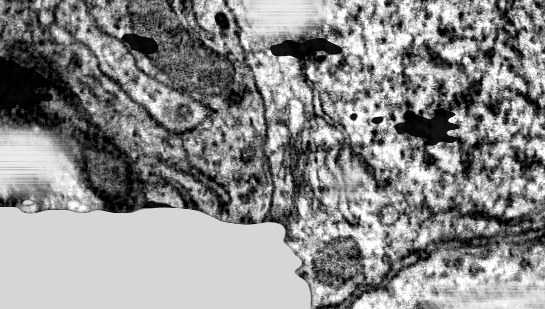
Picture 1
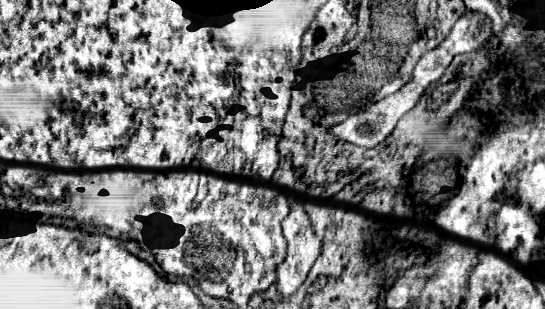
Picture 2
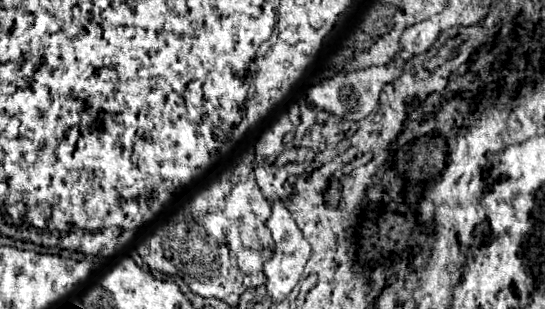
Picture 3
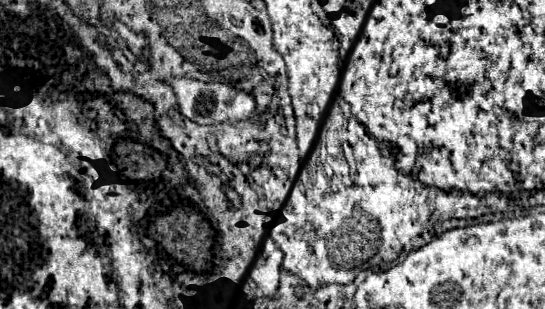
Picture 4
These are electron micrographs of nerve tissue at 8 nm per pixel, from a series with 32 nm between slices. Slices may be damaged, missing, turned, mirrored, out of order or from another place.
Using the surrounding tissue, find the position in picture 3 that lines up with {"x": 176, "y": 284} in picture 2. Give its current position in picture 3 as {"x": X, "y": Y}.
{"x": 162, "y": 282}

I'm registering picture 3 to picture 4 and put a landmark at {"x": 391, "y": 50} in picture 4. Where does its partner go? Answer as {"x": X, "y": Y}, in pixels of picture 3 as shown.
{"x": 170, "y": 84}

